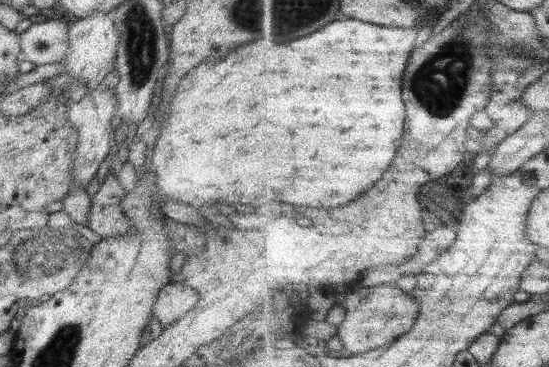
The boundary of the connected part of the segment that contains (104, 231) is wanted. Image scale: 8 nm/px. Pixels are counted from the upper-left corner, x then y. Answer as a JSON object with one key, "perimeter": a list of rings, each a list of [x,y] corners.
{"perimeter":[[[113,173],[106,175],[97,193],[92,195],[89,215],[86,217],[89,229],[103,238],[124,236],[137,232],[132,221],[125,217],[120,206],[121,198],[126,194]]]}

